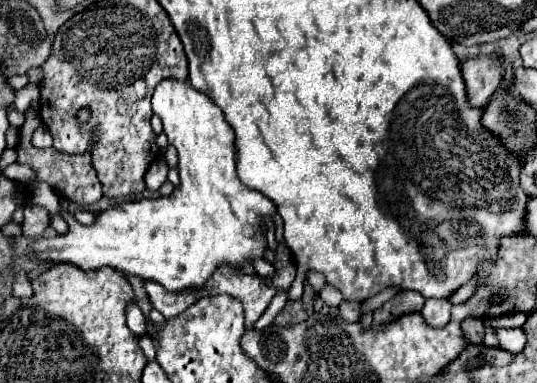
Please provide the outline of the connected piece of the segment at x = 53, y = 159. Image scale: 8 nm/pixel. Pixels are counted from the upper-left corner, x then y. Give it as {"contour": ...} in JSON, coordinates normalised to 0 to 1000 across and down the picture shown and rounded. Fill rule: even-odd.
{"contour":[[[48,292],[48,324],[37,339],[37,371],[34,371],[34,423],[37,428],[56,428],[67,444],[71,470],[89,475],[108,507],[123,512],[127,522],[138,522],[145,533],[175,533],[179,522],[190,517],[190,486],[186,470],[171,439],[168,402],[123,402],[104,386],[63,386],[56,376],[56,360],[63,339],[74,329],[74,303],[67,292]]]}

